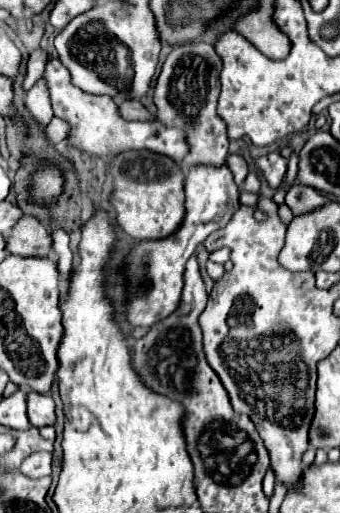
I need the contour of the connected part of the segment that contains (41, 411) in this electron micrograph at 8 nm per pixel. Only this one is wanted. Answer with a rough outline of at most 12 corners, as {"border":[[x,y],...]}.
{"border":[[27,393],[27,415],[31,425],[55,423],[53,399]]}

